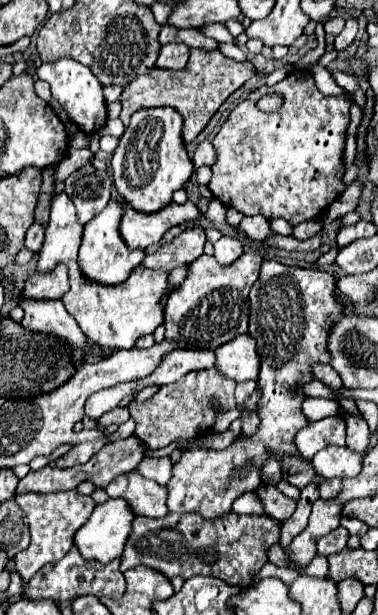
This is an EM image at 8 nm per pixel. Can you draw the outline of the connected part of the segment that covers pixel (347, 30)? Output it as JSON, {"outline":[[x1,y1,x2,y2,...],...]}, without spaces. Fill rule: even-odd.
{"outline":[[350,18,350,20,346,20,346,26,344,26,344,30,336,36,336,42,334,42,334,48,340,52,340,50,346,50,348,46,352,46,354,44,354,40,356,40,356,34,358,34,358,22,354,20,354,18]]}

